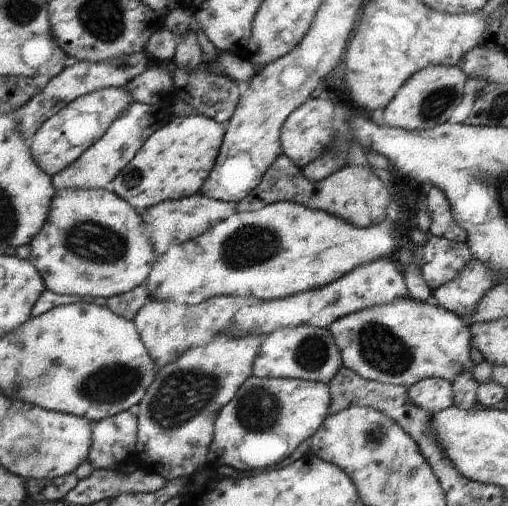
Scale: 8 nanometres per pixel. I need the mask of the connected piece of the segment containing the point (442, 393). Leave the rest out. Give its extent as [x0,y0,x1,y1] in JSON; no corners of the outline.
[408,377,454,414]

